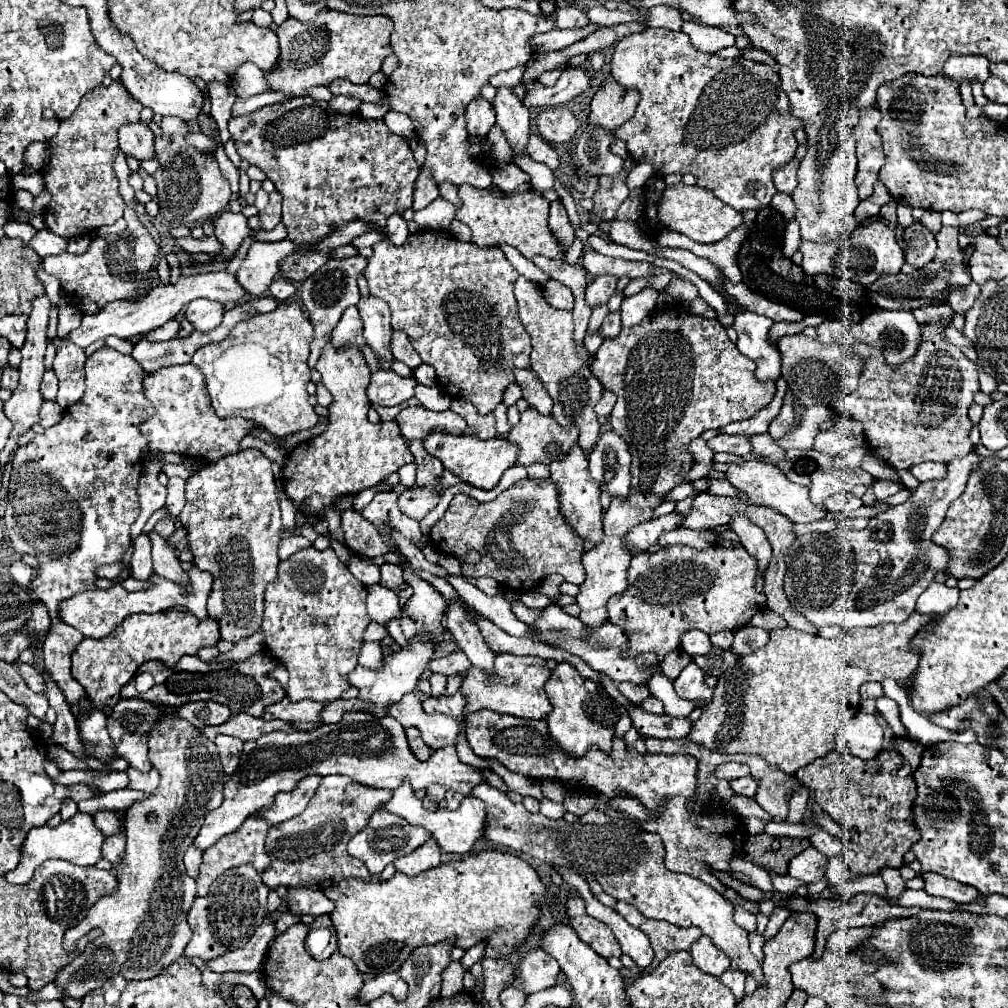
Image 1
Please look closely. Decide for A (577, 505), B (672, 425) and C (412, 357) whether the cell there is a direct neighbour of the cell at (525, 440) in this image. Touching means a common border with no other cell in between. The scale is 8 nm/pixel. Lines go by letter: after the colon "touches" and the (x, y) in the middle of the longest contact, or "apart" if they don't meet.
A: touches (564, 454)
B: apart
C: apart

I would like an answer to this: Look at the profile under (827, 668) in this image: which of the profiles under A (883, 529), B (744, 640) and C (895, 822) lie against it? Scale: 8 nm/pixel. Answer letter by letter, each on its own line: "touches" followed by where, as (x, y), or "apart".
A: touches (887, 623)
B: touches (758, 648)
C: touches (810, 762)

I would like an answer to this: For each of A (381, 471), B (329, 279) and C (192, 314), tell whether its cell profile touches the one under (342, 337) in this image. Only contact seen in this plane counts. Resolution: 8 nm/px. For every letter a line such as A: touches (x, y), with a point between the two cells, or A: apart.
A: touches (344, 348)
B: touches (340, 318)
C: apart

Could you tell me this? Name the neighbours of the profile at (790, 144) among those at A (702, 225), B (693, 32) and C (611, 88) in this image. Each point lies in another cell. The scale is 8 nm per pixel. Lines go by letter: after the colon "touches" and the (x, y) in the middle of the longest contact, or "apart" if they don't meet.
A: touches (718, 198)
B: touches (694, 46)
C: touches (628, 89)

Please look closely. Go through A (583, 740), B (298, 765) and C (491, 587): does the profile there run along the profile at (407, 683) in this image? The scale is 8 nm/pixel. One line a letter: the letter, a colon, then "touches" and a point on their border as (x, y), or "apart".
A: apart
B: touches (377, 717)
C: apart

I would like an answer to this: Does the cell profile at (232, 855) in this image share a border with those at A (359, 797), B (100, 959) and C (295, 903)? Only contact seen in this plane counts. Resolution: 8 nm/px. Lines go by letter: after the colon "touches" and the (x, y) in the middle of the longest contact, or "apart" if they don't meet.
A: touches (267, 851)
B: touches (196, 887)
C: apart

